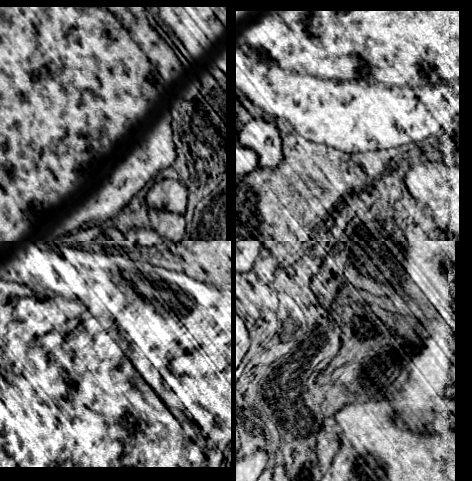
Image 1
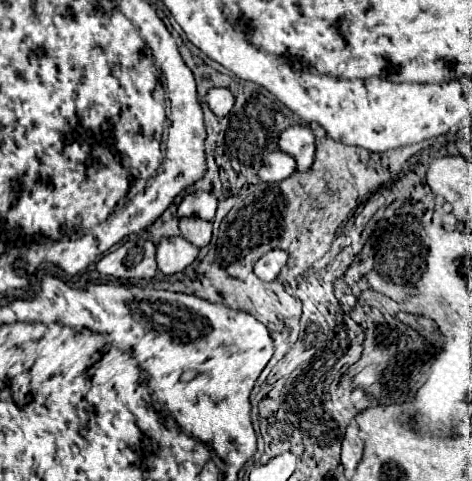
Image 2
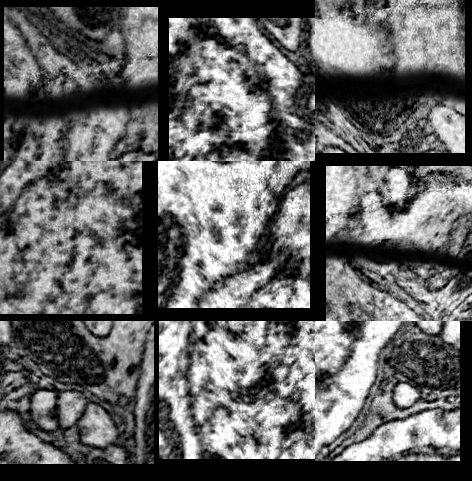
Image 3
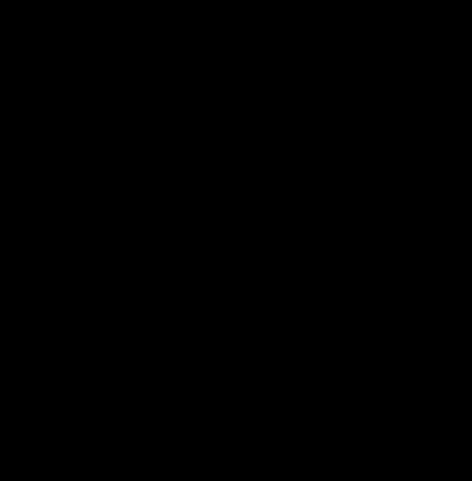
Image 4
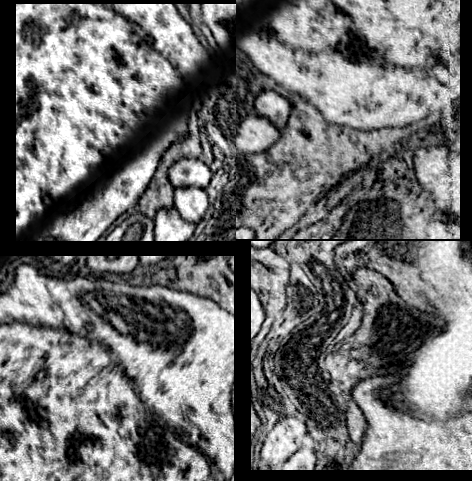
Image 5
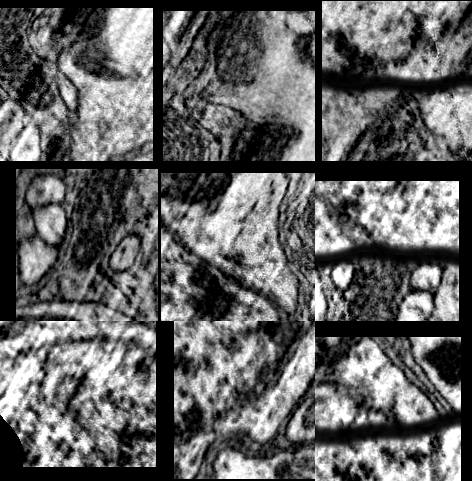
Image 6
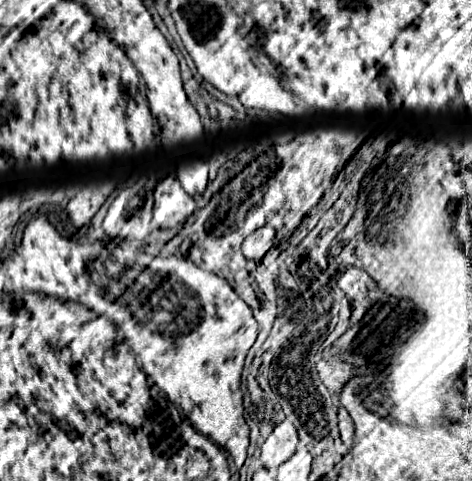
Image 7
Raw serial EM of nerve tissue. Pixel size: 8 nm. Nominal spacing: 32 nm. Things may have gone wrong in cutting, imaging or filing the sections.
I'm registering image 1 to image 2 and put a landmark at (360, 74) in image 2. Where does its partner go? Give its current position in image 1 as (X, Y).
(334, 73)

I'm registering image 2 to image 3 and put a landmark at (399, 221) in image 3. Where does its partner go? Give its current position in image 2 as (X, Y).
(444, 266)

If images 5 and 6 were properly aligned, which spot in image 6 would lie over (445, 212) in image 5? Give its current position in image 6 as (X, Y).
(459, 153)

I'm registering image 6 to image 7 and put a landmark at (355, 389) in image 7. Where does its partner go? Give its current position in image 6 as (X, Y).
(68, 54)

